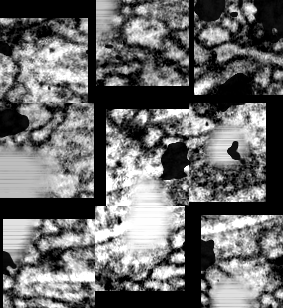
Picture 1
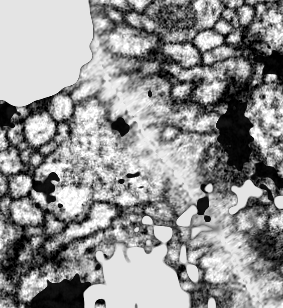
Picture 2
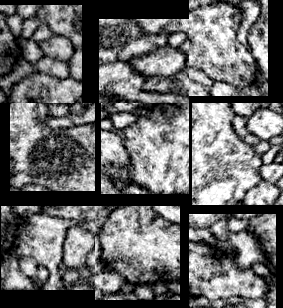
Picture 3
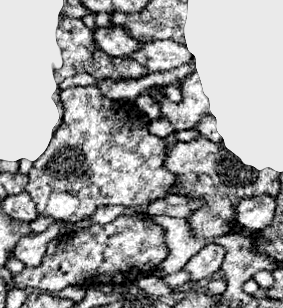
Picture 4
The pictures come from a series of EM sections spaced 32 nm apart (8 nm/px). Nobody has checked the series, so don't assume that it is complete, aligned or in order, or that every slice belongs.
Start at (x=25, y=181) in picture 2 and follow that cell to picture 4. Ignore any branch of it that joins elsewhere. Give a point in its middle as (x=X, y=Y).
(x=15, y=183)

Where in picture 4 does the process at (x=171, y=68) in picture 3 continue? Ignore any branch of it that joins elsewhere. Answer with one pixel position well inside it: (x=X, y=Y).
(x=113, y=40)

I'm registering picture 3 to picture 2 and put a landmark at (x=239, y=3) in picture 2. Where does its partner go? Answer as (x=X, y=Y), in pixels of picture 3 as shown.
(x=22, y=13)

